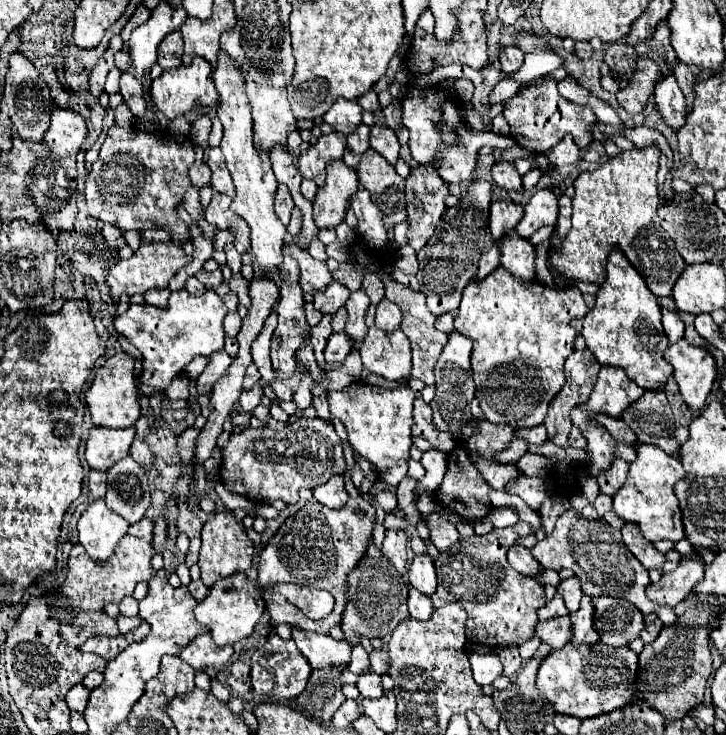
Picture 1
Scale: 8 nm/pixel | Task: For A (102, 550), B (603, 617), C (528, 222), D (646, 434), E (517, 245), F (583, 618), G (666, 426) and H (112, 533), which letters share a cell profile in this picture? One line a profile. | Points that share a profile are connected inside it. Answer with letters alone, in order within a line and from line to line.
A H
B
C
D G
E
F

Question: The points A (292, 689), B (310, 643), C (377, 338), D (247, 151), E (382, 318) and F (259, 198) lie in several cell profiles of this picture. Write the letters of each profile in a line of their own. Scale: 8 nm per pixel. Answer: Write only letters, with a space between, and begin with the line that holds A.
A
B
C
D F
E

